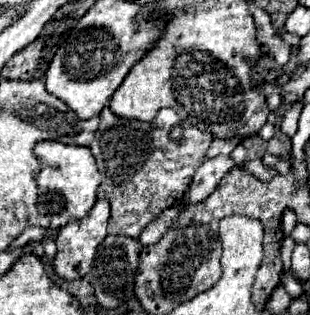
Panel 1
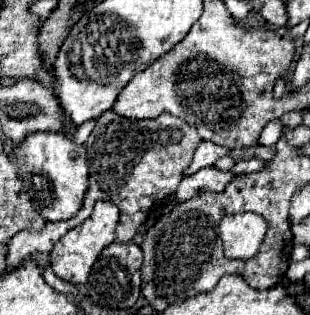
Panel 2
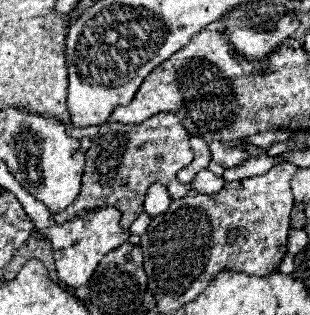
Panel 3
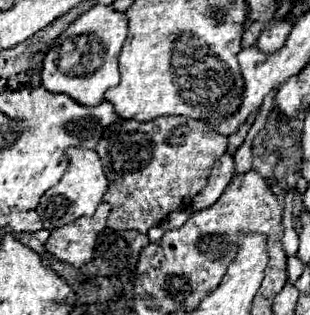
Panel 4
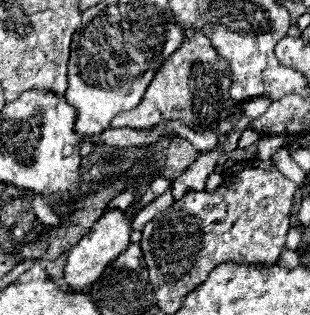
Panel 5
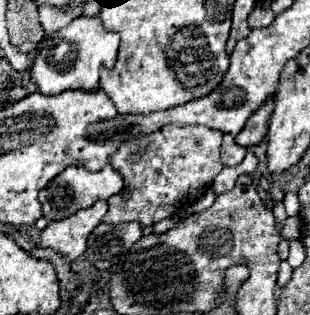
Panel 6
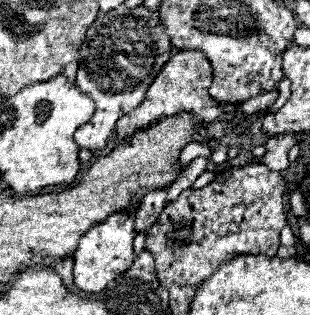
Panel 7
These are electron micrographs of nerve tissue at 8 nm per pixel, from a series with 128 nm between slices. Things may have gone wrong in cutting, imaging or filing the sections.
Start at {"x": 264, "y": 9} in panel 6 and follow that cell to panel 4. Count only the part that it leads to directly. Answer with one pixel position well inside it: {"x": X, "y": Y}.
{"x": 275, "y": 37}

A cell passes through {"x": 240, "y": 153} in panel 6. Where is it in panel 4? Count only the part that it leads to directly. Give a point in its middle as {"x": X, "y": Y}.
{"x": 222, "y": 174}

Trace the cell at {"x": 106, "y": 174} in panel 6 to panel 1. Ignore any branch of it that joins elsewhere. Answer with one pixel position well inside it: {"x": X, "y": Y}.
{"x": 66, "y": 189}

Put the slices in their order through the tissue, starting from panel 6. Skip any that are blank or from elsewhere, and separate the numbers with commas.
6, 4, 1, 2, 3, 5, 7

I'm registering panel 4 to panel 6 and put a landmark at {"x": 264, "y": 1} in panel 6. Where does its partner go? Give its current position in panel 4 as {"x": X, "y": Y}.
{"x": 273, "y": 3}

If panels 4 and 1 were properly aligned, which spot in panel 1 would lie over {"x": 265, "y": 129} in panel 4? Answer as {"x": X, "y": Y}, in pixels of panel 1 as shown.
{"x": 262, "y": 126}

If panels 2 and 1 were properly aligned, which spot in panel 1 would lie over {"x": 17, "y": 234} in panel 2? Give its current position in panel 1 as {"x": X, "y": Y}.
{"x": 23, "y": 232}

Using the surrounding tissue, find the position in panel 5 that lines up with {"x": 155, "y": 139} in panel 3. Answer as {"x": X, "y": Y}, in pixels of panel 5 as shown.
{"x": 156, "y": 142}

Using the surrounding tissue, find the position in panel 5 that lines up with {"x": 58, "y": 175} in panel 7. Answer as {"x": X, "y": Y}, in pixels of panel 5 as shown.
{"x": 60, "y": 175}

